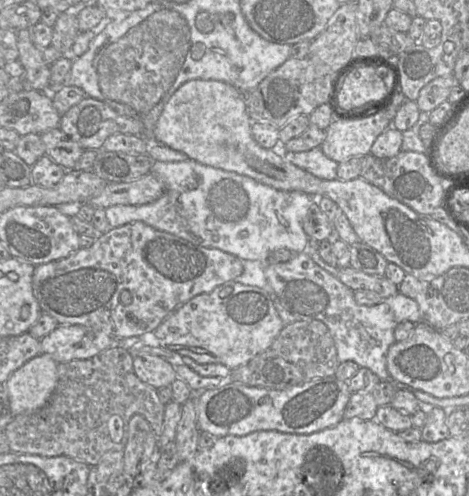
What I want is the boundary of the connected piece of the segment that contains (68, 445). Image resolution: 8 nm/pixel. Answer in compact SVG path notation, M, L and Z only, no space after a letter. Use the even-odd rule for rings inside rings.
M111 346L89 359L58 363L57 384L47 403L32 413L13 416L4 428L10 452L46 457L64 455L89 466L95 466L104 453L123 451L128 439L129 420L134 414L144 416L158 438L163 430L165 405L159 400L158 389L136 376L133 359L127 349Z

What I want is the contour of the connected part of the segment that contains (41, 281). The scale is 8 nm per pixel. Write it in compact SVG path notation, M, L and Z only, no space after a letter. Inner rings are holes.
M135 221L111 228L88 248L79 248L68 257L35 266L32 287L42 313L54 317L59 325L83 325L100 330L112 338L140 336L154 331L177 308L193 297L209 293L219 285L235 281L243 273L242 261L215 248L195 245L183 238ZM129 291L132 301L124 305L120 296Z

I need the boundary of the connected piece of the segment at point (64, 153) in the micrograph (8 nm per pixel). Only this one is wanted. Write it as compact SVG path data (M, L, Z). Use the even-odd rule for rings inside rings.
M60 128L48 130L41 134L46 154L65 170L74 170L84 149L73 141Z

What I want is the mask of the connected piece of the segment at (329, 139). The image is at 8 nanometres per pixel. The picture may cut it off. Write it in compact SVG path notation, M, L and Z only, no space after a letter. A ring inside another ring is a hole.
M401 89L394 102L386 110L356 120L338 120L333 118L326 129L326 137L320 148L323 153L337 163L356 156L370 154L376 138L392 125L393 118L406 100Z

